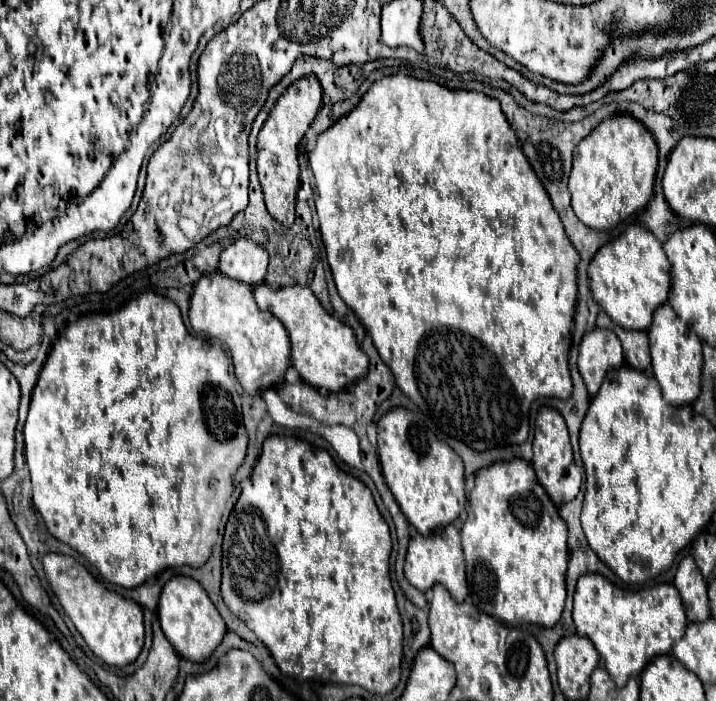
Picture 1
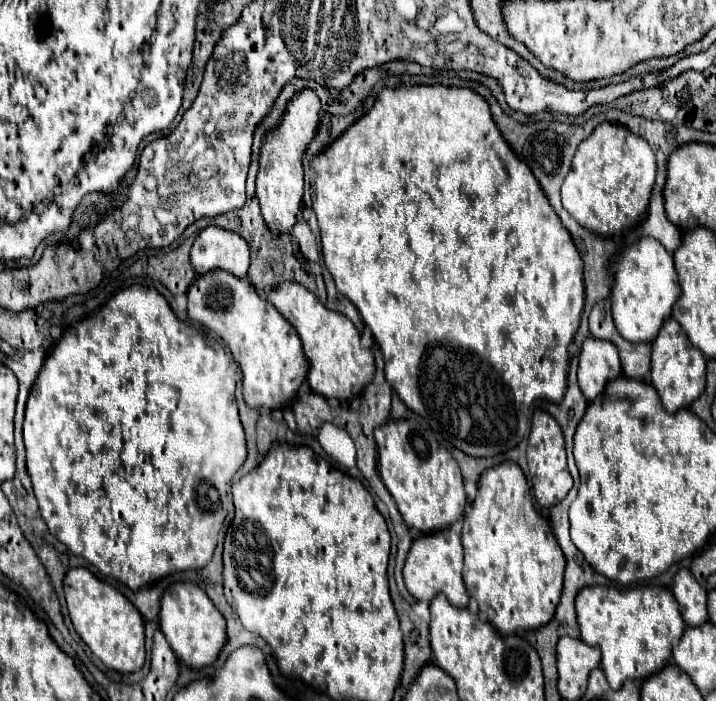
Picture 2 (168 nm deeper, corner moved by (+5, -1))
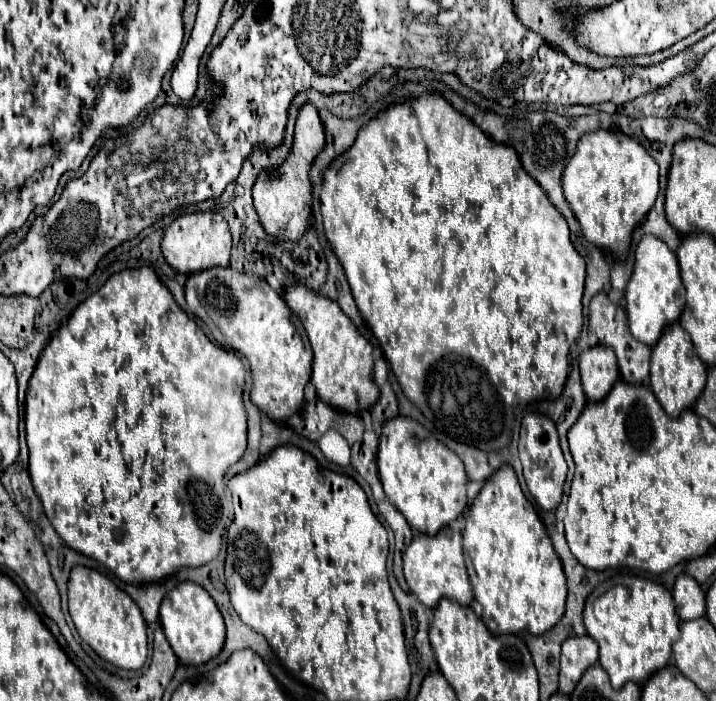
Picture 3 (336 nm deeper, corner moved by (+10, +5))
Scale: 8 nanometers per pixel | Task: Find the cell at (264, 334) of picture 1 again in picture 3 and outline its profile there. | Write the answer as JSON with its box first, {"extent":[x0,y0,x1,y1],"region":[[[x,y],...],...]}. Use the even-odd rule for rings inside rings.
{"extent":[185,268,313,422],"region":[[[207,268],[187,278],[185,298],[189,310],[209,326],[213,338],[219,344],[239,350],[243,356],[247,356],[251,364],[251,378],[253,378],[253,386],[251,386],[253,404],[275,422],[287,422],[293,414],[297,414],[303,404],[303,388],[311,376],[313,354],[309,342],[305,340],[303,344],[303,336],[301,336],[303,330],[297,322],[297,316],[283,304],[281,294],[275,292],[265,280],[235,272],[233,268]]]}

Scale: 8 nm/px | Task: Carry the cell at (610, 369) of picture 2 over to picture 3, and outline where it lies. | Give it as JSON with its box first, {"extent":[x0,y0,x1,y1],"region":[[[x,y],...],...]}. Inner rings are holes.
{"extent":[579,344,619,400],"region":[[[597,344],[581,352],[579,358],[581,384],[589,400],[601,400],[607,396],[609,388],[619,378],[617,358],[609,346]]]}

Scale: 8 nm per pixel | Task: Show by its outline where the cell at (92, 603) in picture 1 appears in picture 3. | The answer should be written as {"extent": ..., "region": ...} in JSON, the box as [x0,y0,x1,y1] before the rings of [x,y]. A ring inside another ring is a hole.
{"extent":[69,566,147,670],"region":[[[75,566],[69,576],[69,614],[83,642],[117,668],[139,670],[147,660],[145,620],[137,604],[107,576],[93,568]]]}

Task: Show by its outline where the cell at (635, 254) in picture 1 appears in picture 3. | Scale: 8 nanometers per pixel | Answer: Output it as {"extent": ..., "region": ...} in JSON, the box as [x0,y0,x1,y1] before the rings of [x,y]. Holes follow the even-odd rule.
{"extent":[625,234,685,346],"region":[[[647,234],[641,238],[635,250],[635,266],[631,272],[631,278],[625,288],[625,308],[627,308],[627,320],[629,330],[635,340],[653,346],[657,342],[657,336],[661,336],[661,328],[665,324],[671,324],[673,320],[679,320],[683,302],[685,302],[685,288],[679,278],[679,264],[677,256],[669,246],[655,236]]]}

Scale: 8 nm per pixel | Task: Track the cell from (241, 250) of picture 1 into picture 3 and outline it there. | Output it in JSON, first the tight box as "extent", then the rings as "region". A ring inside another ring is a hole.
{"extent":[161,212,231,274],"region":[[[195,212],[179,216],[167,230],[161,244],[165,260],[181,274],[201,272],[211,266],[229,266],[231,260],[231,232],[227,220],[217,212]]]}

